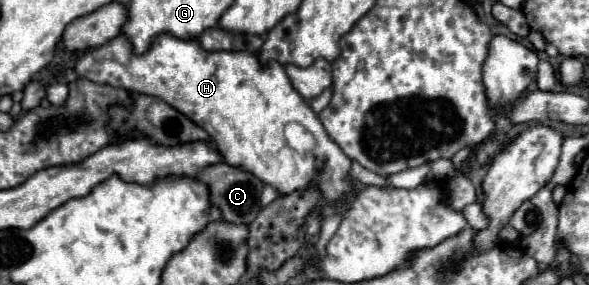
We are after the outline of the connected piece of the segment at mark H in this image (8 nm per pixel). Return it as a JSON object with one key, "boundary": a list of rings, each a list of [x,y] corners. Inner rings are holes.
{"boundary":[[[166,33],[158,35],[144,55],[134,55],[126,37],[118,35],[102,47],[88,49],[74,69],[80,77],[94,83],[122,87],[166,101],[206,129],[224,163],[252,173],[282,197],[314,187],[328,205],[336,205],[354,189],[350,179],[352,161],[328,137],[316,113],[292,87],[284,67],[274,61],[262,67],[256,53],[206,53],[198,41],[184,41]]]}

